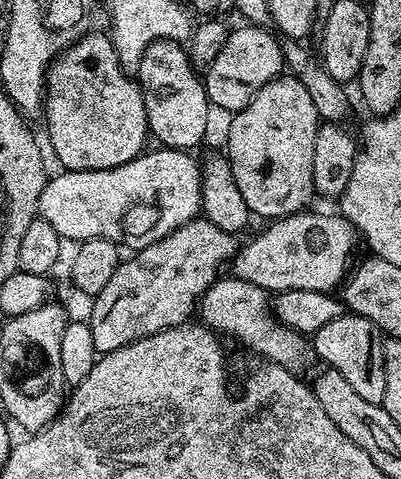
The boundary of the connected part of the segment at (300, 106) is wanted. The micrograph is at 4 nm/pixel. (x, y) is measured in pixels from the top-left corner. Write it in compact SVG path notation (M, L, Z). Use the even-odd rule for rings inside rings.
M291 75L275 78L247 107L243 107L233 115L231 135L227 146L227 156L231 175L235 175L235 187L239 187L239 195L243 195L243 203L247 203L250 214L257 213L264 219L289 217L293 213L300 213L306 208L309 200L315 197L313 180L311 179L311 162L315 156L315 135L319 118L315 111L315 102L307 87L299 83Z

